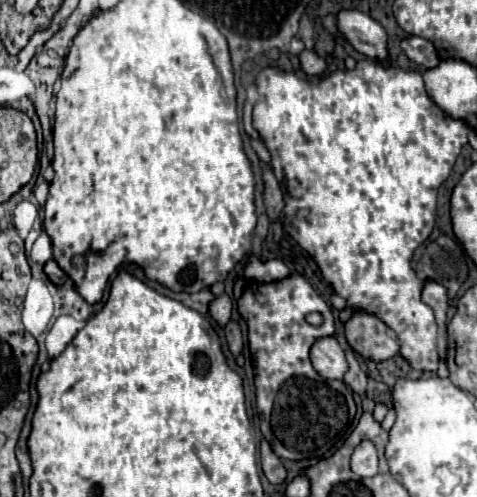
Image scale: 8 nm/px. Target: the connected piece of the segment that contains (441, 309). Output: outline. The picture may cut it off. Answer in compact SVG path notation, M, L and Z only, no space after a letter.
M428 280L422 288L422 300L432 308L438 324L438 352L440 358L446 358L446 312L448 312L448 294L446 288L438 282Z

